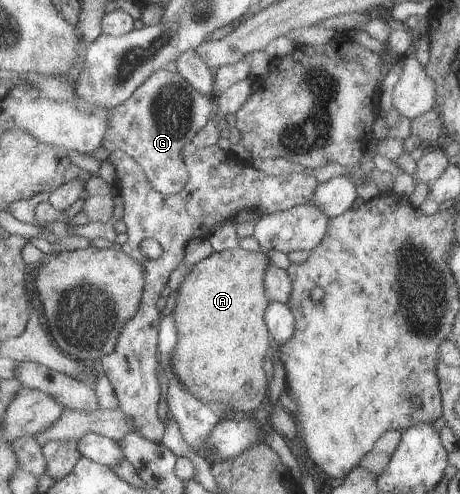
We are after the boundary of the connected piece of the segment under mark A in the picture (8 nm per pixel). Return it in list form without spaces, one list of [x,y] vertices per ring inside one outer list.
[[[244,249],[215,251],[198,262],[187,274],[178,288],[171,308],[179,330],[179,342],[173,354],[173,370],[183,386],[201,402],[213,406],[219,412],[251,412],[266,405],[270,378],[265,372],[265,358],[271,352],[271,337],[265,310],[271,304],[265,288],[265,272],[271,260],[263,250],[254,252]]]

